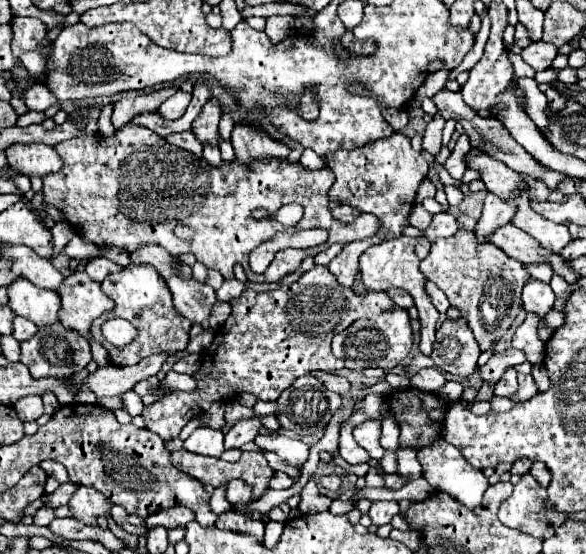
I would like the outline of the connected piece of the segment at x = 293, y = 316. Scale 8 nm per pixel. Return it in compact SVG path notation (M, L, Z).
M315 265L293 285L275 291L257 293L245 289L239 299L231 301L233 311L229 319L217 329L205 355L201 353L201 367L193 375L197 391L173 391L145 407L145 427L165 441L175 439L189 419L209 411L213 399L227 399L227 393L221 391L249 391L261 401L275 401L281 391L289 389L297 377L309 371L337 373L343 369L343 361L331 353L333 335L361 317L375 317L391 305L395 303L383 291L357 293L351 287L339 285L335 275L321 265Z

